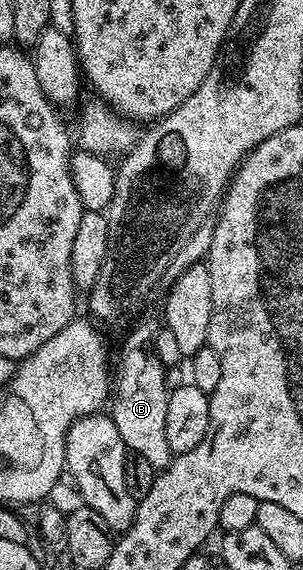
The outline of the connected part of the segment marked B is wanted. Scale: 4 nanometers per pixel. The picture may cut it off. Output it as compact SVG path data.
M145 317L125 337L121 358L115 361L115 384L111 389L111 416L123 443L132 452L144 455L158 471L169 466L174 458L167 447L167 399L170 387L166 381L167 366L161 362L155 347L159 321Z

